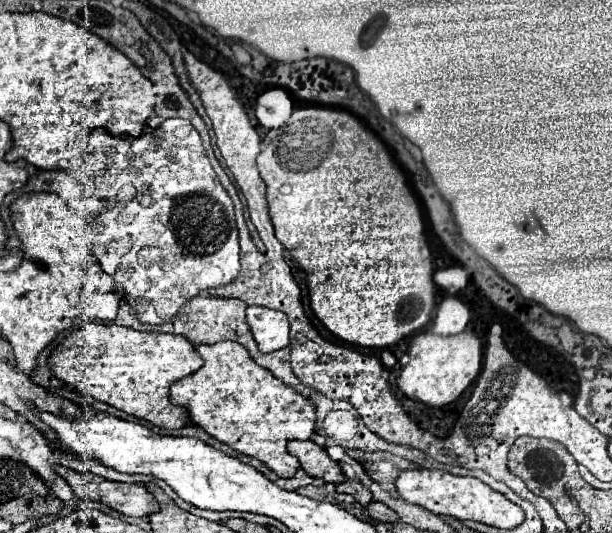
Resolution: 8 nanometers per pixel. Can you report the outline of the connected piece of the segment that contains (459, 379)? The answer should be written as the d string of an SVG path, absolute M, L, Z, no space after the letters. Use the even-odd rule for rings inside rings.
M464 330L454 336L420 332L412 338L408 356L410 356L408 366L396 378L398 388L408 398L418 400L426 406L446 406L454 402L478 376L482 368L482 342L470 330Z

